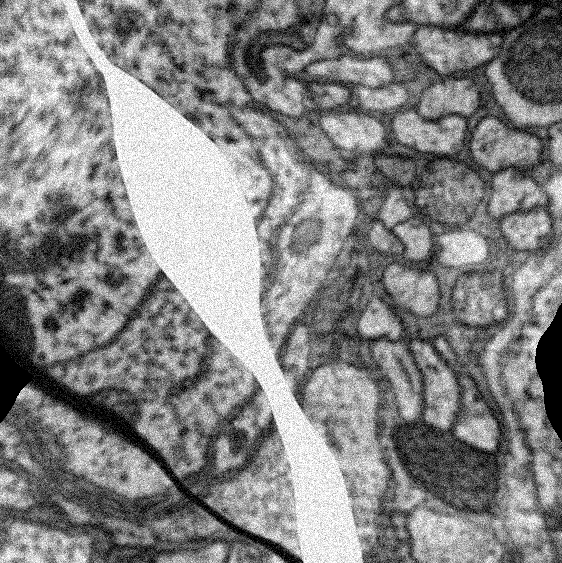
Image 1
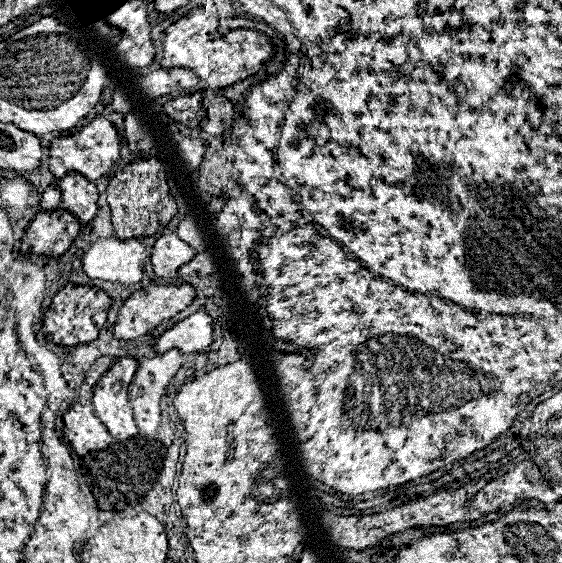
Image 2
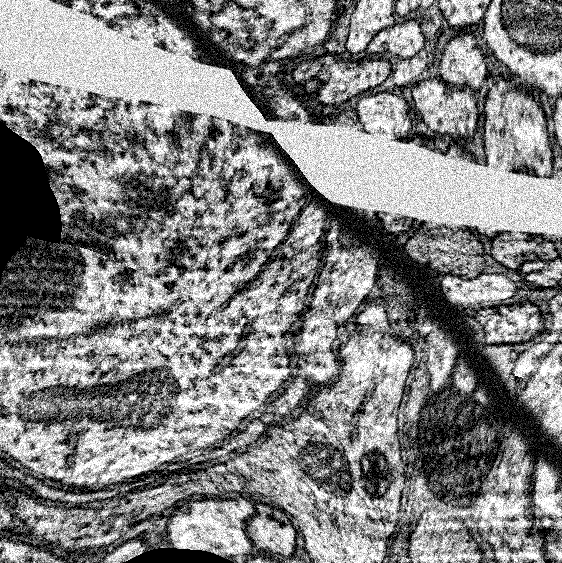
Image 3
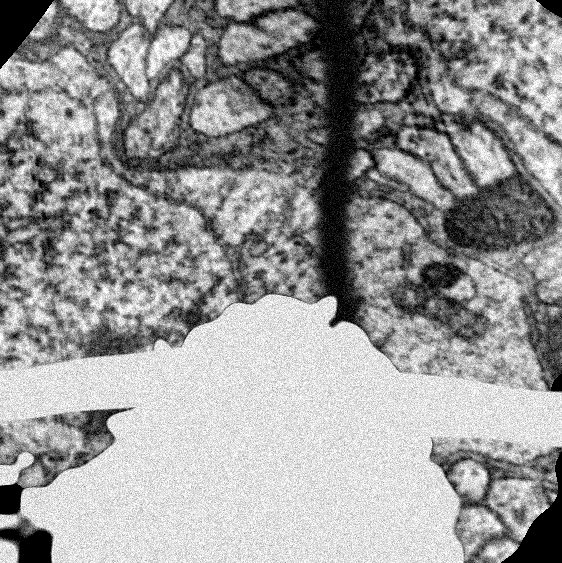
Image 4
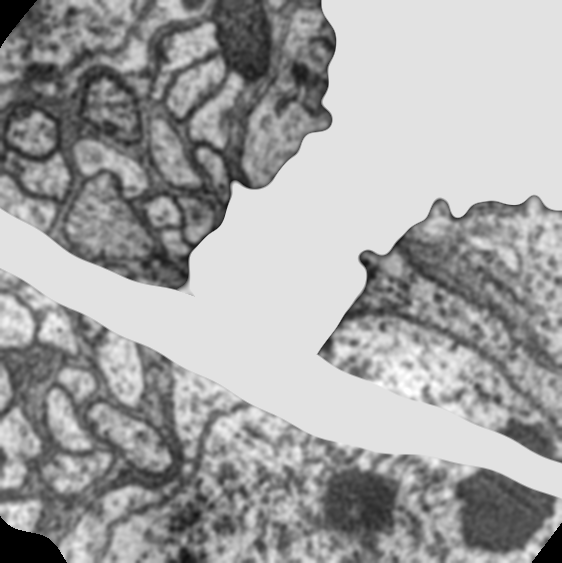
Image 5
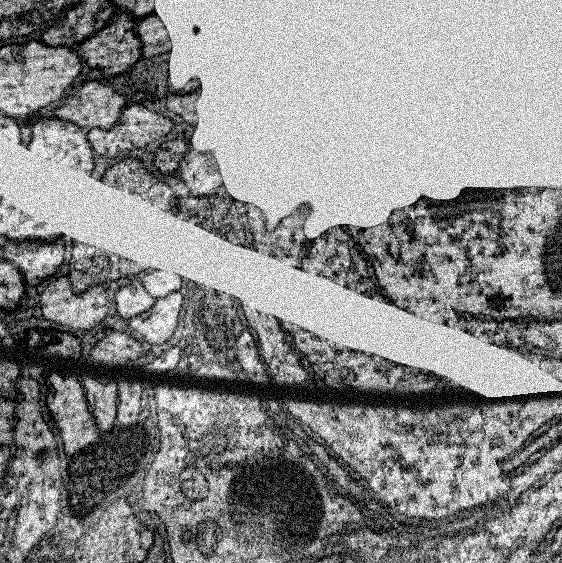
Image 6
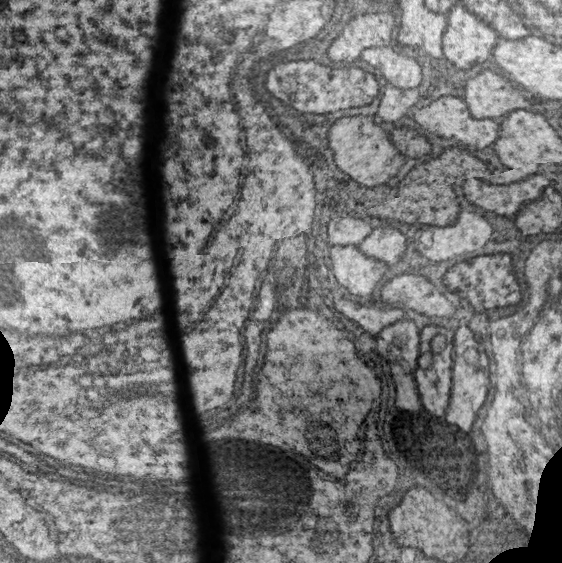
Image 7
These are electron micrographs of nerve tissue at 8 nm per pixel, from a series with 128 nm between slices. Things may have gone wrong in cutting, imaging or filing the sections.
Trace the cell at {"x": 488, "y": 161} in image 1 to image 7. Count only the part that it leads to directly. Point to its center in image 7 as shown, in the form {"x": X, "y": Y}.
{"x": 530, "y": 149}

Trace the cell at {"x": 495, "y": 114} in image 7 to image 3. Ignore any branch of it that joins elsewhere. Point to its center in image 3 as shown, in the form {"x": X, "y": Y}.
{"x": 461, "y": 60}

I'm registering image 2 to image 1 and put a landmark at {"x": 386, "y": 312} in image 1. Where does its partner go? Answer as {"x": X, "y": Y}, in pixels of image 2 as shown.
{"x": 180, "y": 328}

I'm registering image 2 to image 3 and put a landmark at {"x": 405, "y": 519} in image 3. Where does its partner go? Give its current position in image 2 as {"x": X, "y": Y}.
{"x": 170, "y": 527}

